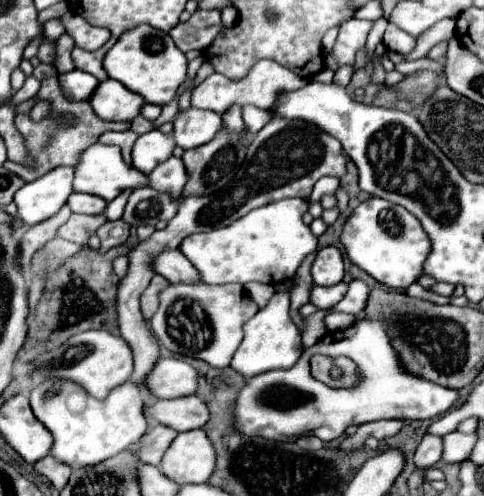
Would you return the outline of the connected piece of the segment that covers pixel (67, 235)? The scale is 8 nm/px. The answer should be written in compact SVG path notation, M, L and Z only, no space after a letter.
M71 215L71 219L59 227L59 237L73 241L77 245L85 245L89 239L89 231L97 231L107 219L103 215Z

